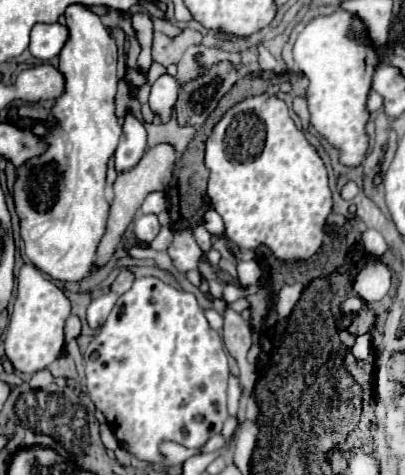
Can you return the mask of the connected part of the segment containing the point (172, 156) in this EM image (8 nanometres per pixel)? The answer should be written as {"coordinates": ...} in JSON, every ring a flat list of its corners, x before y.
{"coordinates":[[159,143,155,147,147,147,147,151,143,153,141,161,129,169,129,171,123,171,117,175,115,183,113,183,113,189,115,189,115,199,111,203,111,213,109,213,109,221,107,221,107,231,103,235,103,241,99,243,99,249,97,249,97,265,103,265,107,263,107,259,113,255,113,251,119,247,119,241,121,241,121,235,125,233,125,227,133,221,133,217,137,215,137,209,141,207,141,203,145,201,147,193,153,193,153,191,163,191,169,181,171,181,171,175,173,175,173,167,179,159,179,153,175,151,173,145,169,143]]}

